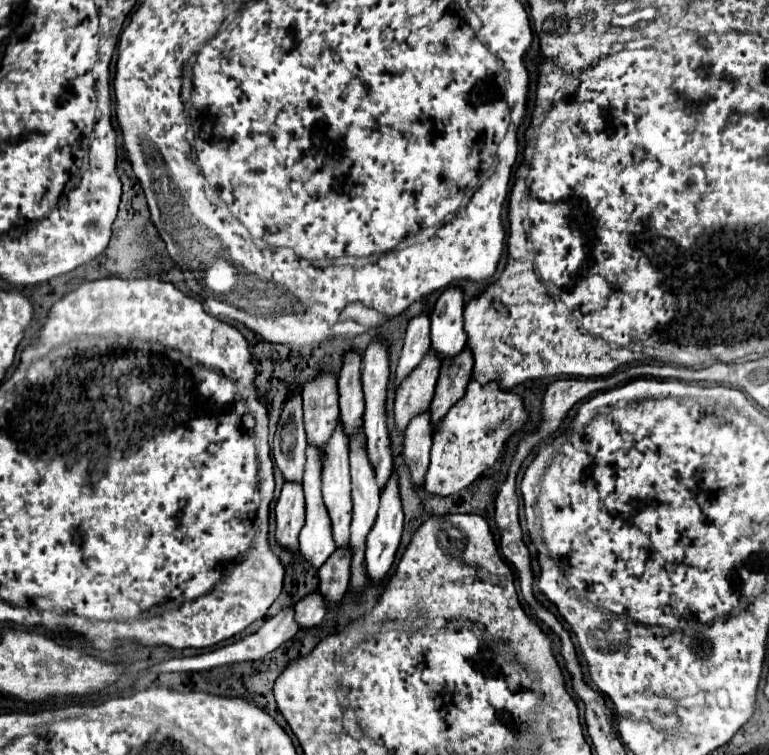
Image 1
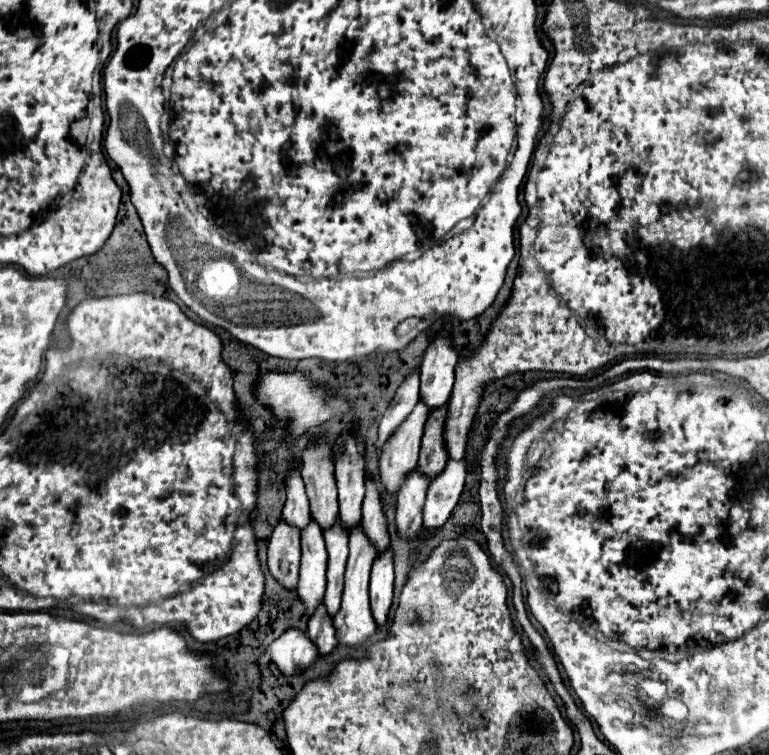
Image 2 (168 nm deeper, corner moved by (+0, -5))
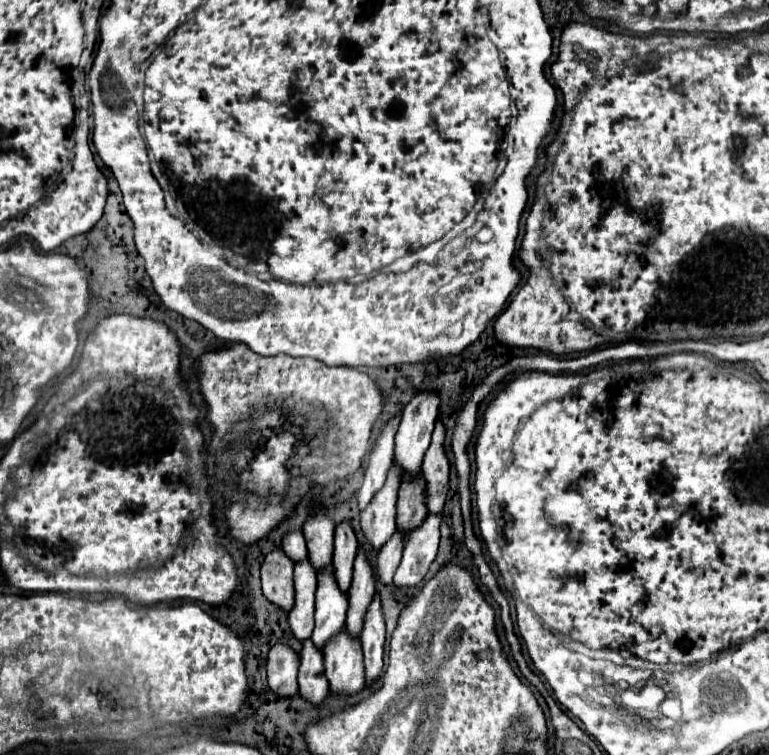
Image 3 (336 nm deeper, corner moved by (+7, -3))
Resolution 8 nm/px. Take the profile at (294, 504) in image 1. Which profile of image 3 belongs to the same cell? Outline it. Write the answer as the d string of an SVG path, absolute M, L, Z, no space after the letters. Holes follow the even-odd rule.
M281 546L265 556L261 564L261 586L269 602L275 602L287 612L293 608L293 562Z

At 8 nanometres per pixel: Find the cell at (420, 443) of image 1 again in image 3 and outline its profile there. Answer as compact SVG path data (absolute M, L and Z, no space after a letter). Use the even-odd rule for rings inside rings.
M397 528L395 534L383 544L383 548L379 550L379 556L377 556L377 580L381 584L393 582L393 574L401 562L403 546L405 546L405 534L401 528Z

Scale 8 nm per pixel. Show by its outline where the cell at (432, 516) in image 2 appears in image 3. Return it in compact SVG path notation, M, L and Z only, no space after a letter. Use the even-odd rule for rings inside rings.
M427 514L425 522L409 532L403 560L395 572L395 584L399 588L417 586L425 578L431 562L437 556L441 520L443 514Z

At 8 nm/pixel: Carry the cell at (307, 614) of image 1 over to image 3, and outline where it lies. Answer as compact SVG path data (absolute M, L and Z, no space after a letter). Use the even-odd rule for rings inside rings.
M277 644L269 650L267 658L267 680L275 694L293 696L299 690L297 670L301 666L299 654L285 644Z

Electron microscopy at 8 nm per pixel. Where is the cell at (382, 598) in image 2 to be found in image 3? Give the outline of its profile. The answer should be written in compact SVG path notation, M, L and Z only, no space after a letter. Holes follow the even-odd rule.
M373 594L373 600L365 612L365 622L361 630L361 644L365 654L365 674L367 682L379 678L383 670L383 644L385 644L385 618L379 594Z

